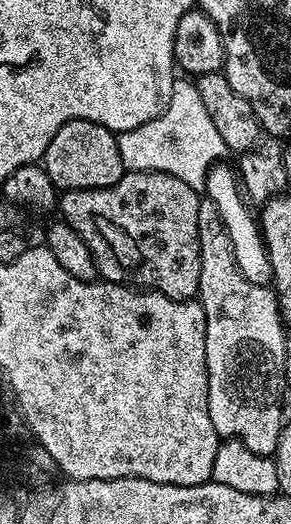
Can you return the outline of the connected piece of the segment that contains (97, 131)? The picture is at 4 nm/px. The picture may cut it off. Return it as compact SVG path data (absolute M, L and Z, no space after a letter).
M88 120L65 122L65 126L61 126L57 134L53 134L53 142L49 142L45 150L41 167L49 174L56 189L68 192L112 188L123 177L125 171L116 133Z

